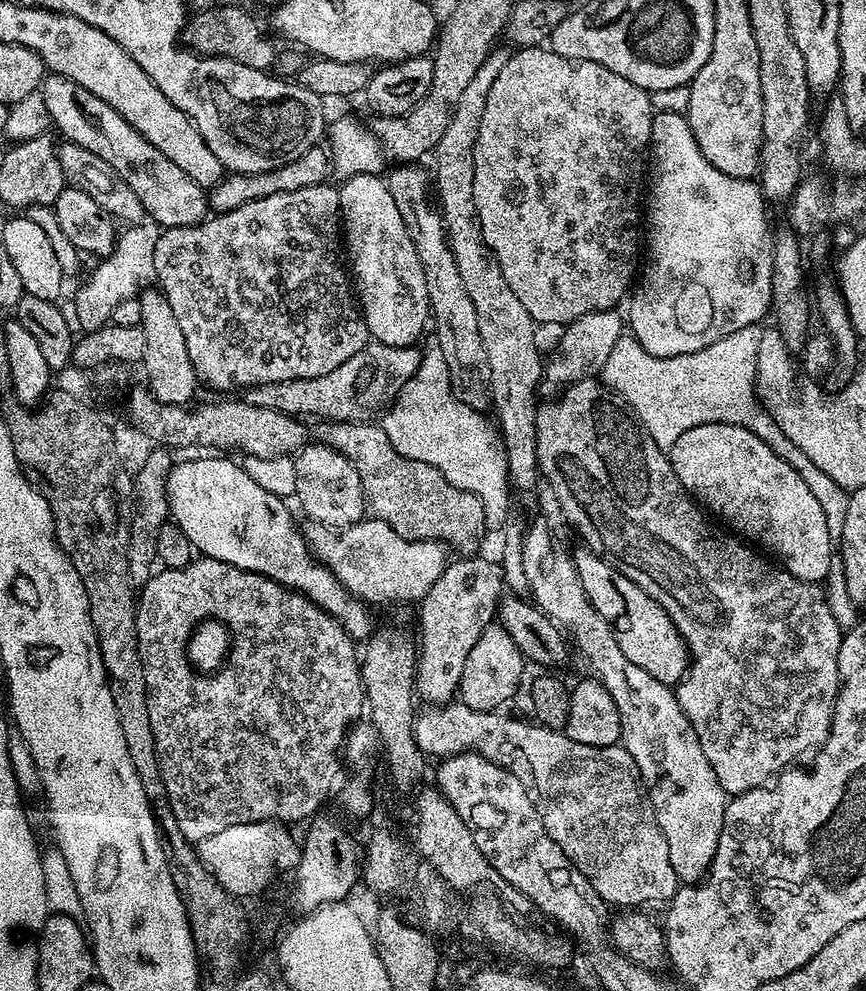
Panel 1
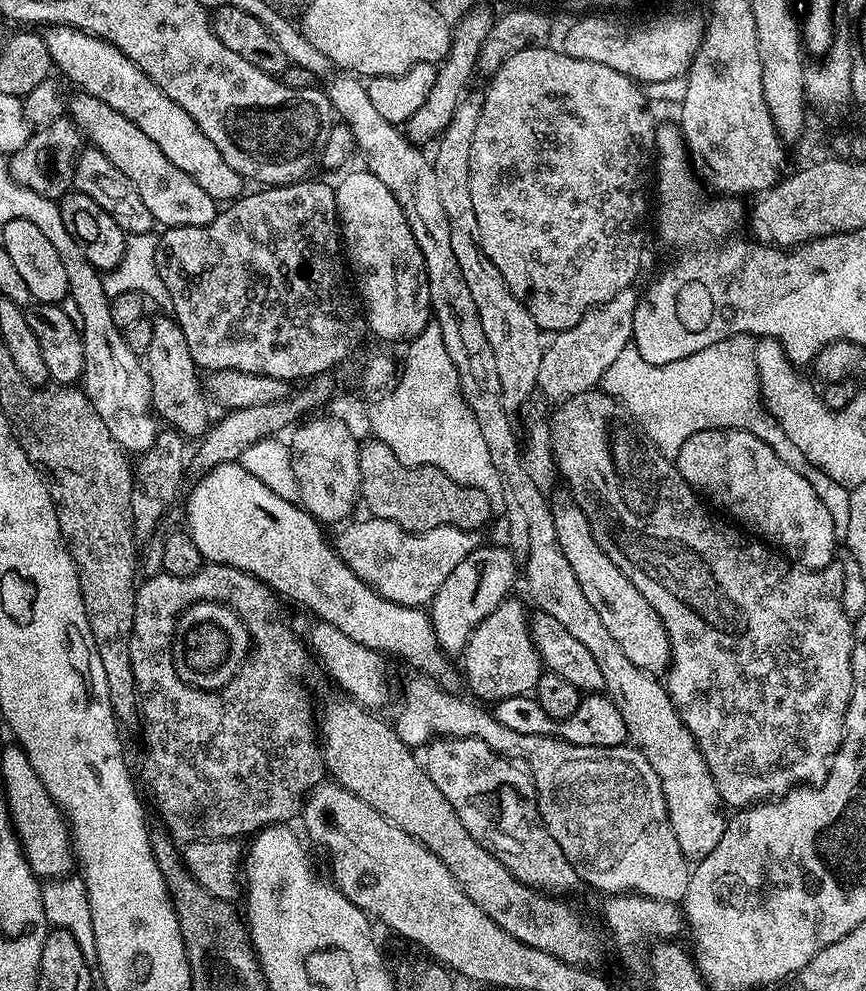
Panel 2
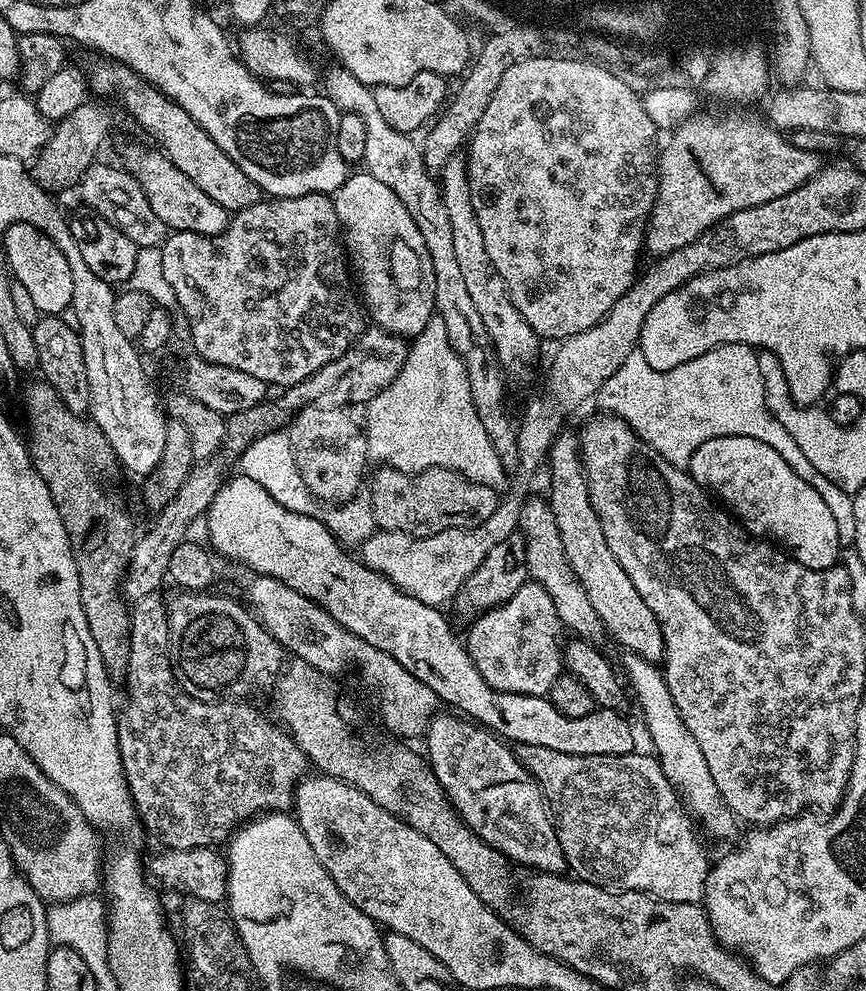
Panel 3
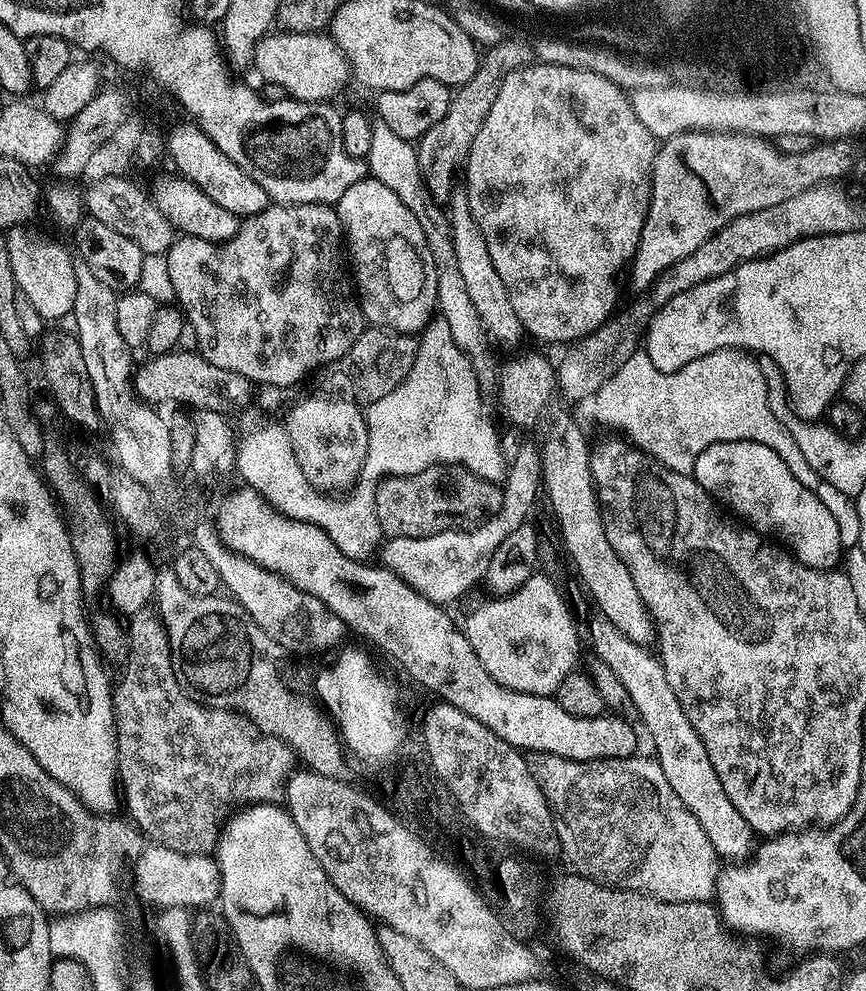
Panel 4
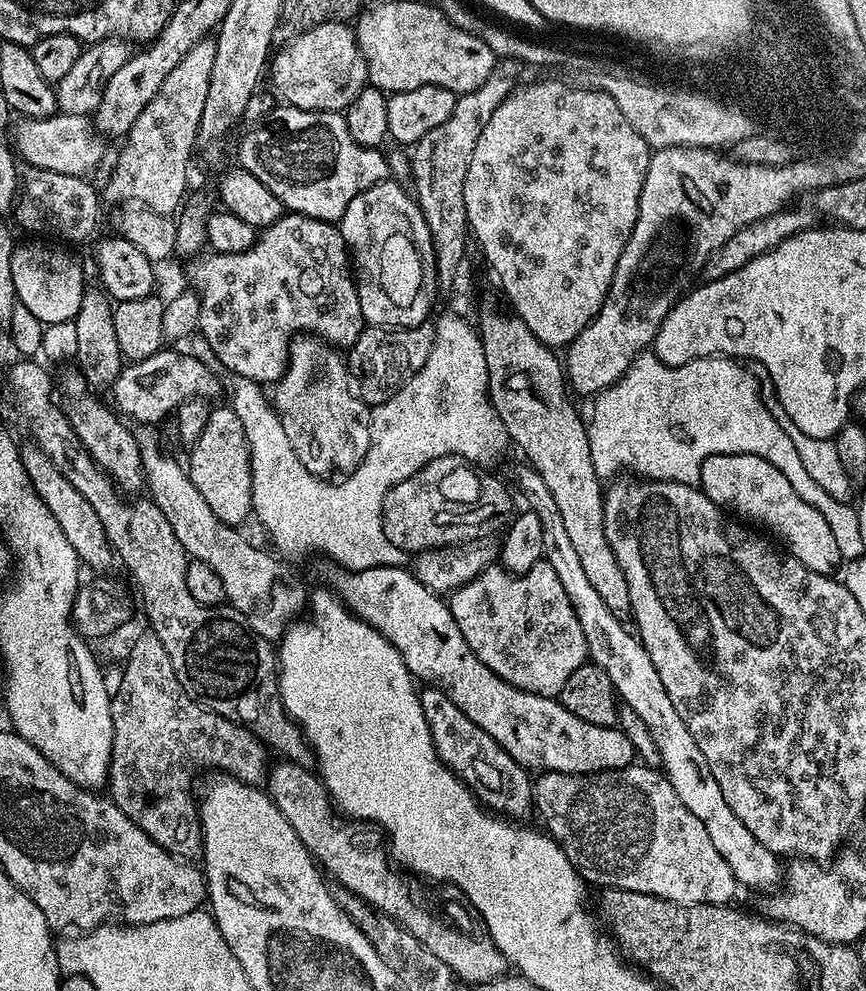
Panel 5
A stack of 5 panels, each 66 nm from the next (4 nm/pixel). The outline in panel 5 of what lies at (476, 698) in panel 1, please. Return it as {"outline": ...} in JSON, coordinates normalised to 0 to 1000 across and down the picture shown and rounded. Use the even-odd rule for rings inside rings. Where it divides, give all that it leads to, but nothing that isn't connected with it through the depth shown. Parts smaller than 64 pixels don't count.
{"outline":[[[629,567],[599,579],[589,578],[576,571],[565,571],[543,588],[521,598],[516,612],[524,620],[524,628],[529,628],[529,636],[533,636],[533,644],[538,644],[542,656],[558,670],[566,672],[570,680],[596,694],[622,702],[645,703],[649,692],[654,692],[654,684],[658,684],[658,680],[663,680],[663,676],[680,665],[677,640],[672,640],[663,612],[658,612],[658,603],[654,595],[649,595],[644,579],[640,579],[640,575]]]}

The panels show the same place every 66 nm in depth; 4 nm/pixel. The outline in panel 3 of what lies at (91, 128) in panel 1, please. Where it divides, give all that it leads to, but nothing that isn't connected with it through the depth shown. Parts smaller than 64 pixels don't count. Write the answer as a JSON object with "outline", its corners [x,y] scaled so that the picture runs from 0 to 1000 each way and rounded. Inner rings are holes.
{"outline":[[[152,145],[144,151],[141,165],[147,174],[157,179],[178,216],[191,225],[194,232],[239,238],[249,238],[261,232],[266,215],[233,196],[233,192],[229,192],[229,188],[224,188],[224,184],[219,184],[219,180],[210,176],[210,172],[206,172],[206,168],[201,168],[201,163],[196,163],[188,153],[170,153],[164,146]]]}

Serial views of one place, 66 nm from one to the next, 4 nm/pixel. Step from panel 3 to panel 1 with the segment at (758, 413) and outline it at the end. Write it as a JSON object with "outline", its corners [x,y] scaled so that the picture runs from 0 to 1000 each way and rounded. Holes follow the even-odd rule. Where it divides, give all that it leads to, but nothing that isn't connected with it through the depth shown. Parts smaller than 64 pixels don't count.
{"outline":[[[867,327],[829,341],[829,345],[820,345],[820,349],[811,353],[801,353],[801,357],[783,357],[778,361],[752,359],[733,339],[722,337],[714,341],[709,353],[704,353],[704,361],[700,361],[695,385],[721,401],[745,437],[755,442],[761,452],[776,453],[792,434],[801,434],[801,430],[812,428],[846,428],[866,434],[866,438],[875,438],[880,446],[888,448],[904,464],[917,470],[917,474],[921,474],[921,478],[926,478],[926,486],[935,490],[940,503],[949,510],[949,519],[954,519],[958,543],[962,547],[969,546],[972,531],[977,531],[980,493],[968,490],[954,474],[940,470],[940,466],[935,466],[935,462],[903,438],[903,430],[898,430],[882,412],[873,391],[875,344],[881,336],[878,327]]]}

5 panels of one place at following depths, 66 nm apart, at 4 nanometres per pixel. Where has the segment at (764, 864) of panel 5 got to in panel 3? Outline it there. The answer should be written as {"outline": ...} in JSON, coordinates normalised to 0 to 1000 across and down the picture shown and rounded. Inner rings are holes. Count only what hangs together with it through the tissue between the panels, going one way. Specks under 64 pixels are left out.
{"outline":[[[722,657],[719,661],[718,678],[727,691],[733,709],[736,706],[740,716],[744,717],[744,731],[748,734],[748,743],[753,746],[754,753],[758,754],[755,762],[762,769],[762,776],[776,790],[781,802],[788,805],[793,816],[806,827],[808,825],[812,834],[824,847],[849,849],[852,824],[843,817],[843,813],[838,813],[838,805],[834,805],[834,797],[829,797],[829,789],[824,789],[824,784],[820,781],[820,773],[815,773],[811,753],[801,749],[783,712],[778,712],[778,704],[774,700],[774,692],[767,686],[766,677],[737,660]]]}

